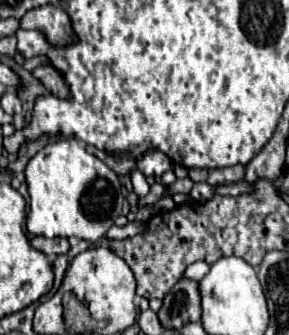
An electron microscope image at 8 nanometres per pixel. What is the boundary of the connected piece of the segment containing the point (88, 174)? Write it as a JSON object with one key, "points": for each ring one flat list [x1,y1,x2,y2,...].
{"points":[[76,137,58,139,40,149,24,169,30,211,28,233,44,237,76,237,96,243,122,213,124,197,118,175,96,155,88,153]]}

